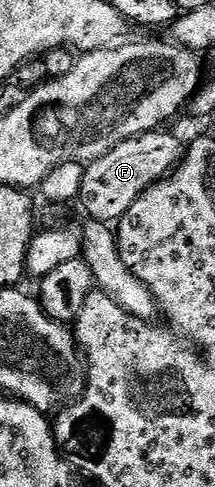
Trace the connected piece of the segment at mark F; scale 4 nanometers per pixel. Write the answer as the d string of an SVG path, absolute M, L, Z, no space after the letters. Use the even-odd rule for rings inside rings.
M169 130L144 132L127 142L119 142L119 146L107 150L107 154L85 165L79 204L85 207L89 220L99 220L108 225L121 220L123 214L131 210L135 198L165 179L180 164L183 143L179 137L165 131Z

